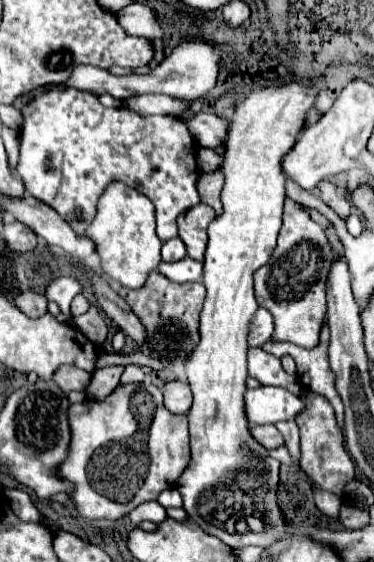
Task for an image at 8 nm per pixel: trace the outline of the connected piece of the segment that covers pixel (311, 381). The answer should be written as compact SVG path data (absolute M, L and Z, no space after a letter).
M323 323L323 327L321 327L321 341L313 349L301 349L297 345L273 343L273 341L267 341L263 345L263 349L267 349L277 359L283 359L285 355L291 355L295 359L297 379L301 381L303 389L323 395L335 409L337 425L343 428L344 405L339 393L337 393L337 389L335 389L335 377L333 377L333 373L329 369L327 347L329 347L329 327L327 327L327 323Z

